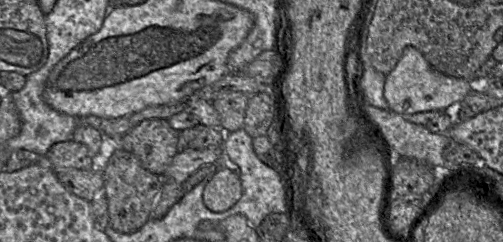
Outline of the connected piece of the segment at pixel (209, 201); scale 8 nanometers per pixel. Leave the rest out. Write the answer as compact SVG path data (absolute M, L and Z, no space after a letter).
M223 164L207 179L203 203L210 211L220 213L233 207L241 196L239 173L230 164Z

